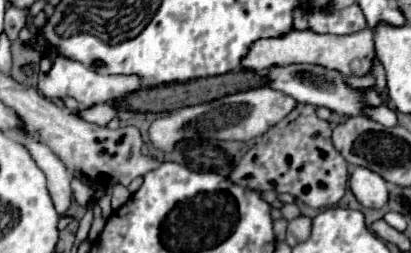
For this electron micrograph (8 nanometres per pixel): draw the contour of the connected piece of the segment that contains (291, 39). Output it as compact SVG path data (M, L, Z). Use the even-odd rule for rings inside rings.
M292 30L282 38L264 38L252 44L248 56L242 60L242 66L254 72L268 70L284 64L318 64L328 70L338 70L344 76L364 76L370 72L374 58L374 42L370 30L360 30L350 36L334 36L334 34L314 34L310 30L298 32Z

